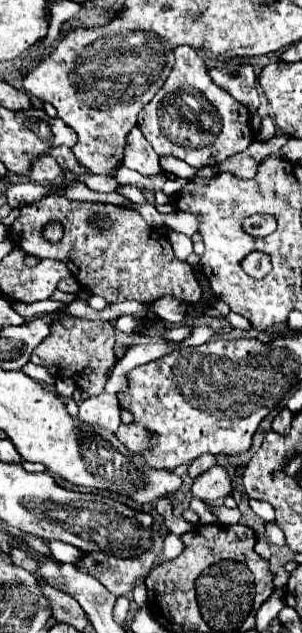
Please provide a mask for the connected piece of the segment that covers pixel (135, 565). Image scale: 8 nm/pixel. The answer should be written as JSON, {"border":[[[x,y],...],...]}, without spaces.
{"border":[[[159,549],[147,551],[135,559],[119,559],[105,553],[85,553],[75,567],[87,575],[99,579],[117,597],[135,597],[139,605],[147,601],[145,597],[145,577],[157,563]]]}

